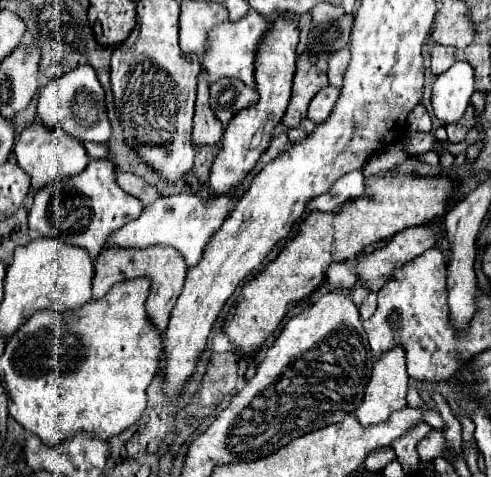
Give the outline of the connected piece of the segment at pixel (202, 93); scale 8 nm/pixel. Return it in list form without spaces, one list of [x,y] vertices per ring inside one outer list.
[[[205,79],[197,85],[195,121],[193,121],[193,141],[197,145],[217,145],[223,137],[223,125],[213,115],[209,107],[209,83]]]

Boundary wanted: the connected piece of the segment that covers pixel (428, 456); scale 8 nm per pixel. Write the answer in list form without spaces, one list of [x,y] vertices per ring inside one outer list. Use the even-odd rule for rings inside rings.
[[[433,431],[425,439],[421,439],[421,443],[417,445],[417,453],[419,453],[421,461],[433,461],[437,457],[447,457],[449,443],[441,431]]]

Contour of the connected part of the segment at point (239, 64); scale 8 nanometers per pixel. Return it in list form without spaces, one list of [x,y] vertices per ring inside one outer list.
[[[249,11],[243,19],[239,21],[225,21],[219,23],[217,27],[213,27],[207,35],[207,47],[205,47],[205,55],[203,55],[203,67],[209,73],[211,83],[223,77],[235,77],[241,79],[243,83],[247,83],[249,87],[255,87],[255,79],[253,79],[253,61],[255,61],[255,49],[261,41],[261,37],[265,35],[267,29],[267,21],[261,19],[261,15],[257,15],[255,11]]]

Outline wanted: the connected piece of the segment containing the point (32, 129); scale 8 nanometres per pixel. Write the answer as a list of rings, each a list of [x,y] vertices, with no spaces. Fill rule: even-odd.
[[[41,121],[31,123],[19,133],[19,139],[15,143],[15,155],[17,155],[19,167],[31,177],[33,191],[45,187],[45,183],[53,183],[53,179],[57,179],[59,175],[81,173],[89,163],[89,155],[81,141],[73,139],[63,129],[49,129]]]

